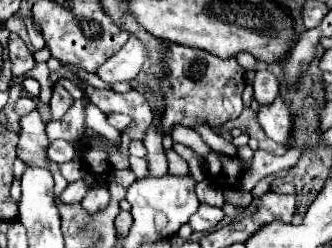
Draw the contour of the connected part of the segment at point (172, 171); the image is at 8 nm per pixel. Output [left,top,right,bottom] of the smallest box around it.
[168,151,188,177]

